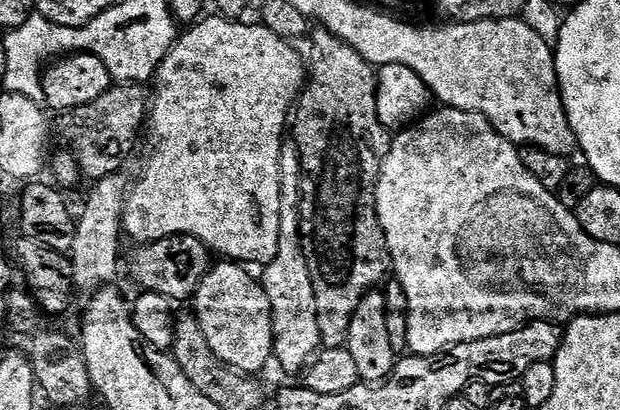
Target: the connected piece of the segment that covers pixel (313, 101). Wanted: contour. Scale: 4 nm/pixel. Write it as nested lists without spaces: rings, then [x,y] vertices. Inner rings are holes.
[[[316,27],[310,33],[310,40],[309,71],[293,108],[293,143],[299,149],[301,169],[299,237],[303,240],[305,262],[309,266],[309,278],[313,278],[313,294],[317,298],[320,345],[323,348],[342,348],[347,342],[349,322],[353,322],[357,302],[361,302],[366,292],[382,285],[393,268],[375,205],[375,186],[391,149],[393,136],[385,126],[381,126],[381,118],[377,118],[377,72],[373,65],[365,62],[357,50],[330,36],[324,28]]]

